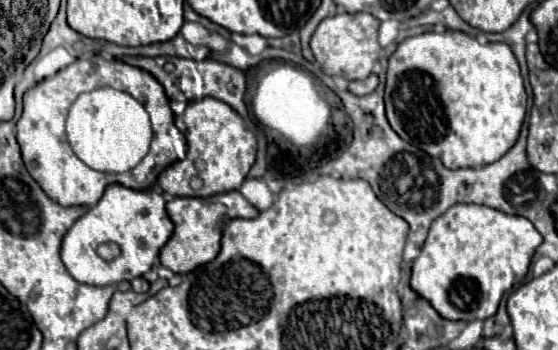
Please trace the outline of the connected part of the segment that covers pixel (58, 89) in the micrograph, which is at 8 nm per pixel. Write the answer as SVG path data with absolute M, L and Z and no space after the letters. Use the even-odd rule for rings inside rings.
M92 56L90 60L78 58L70 66L56 72L52 78L46 78L38 82L34 88L30 88L24 94L24 112L20 120L16 122L16 140L20 144L26 170L48 194L48 198L52 198L54 202L60 202L60 206L94 206L100 200L100 194L104 194L106 186L110 184L122 184L132 190L146 190L156 182L158 174L164 168L168 168L170 164L186 156L185 136L174 124L174 112L170 110L170 100L164 94L164 88L160 86L160 82L152 78L152 74L148 74L146 70L140 70L120 60L104 60L102 56ZM102 86L112 86L116 90L128 92L142 104L148 104L148 114L154 128L150 152L134 170L124 174L104 174L104 172L88 168L84 162L76 158L66 138L64 122L66 122L70 104L78 98L78 94L90 92Z

